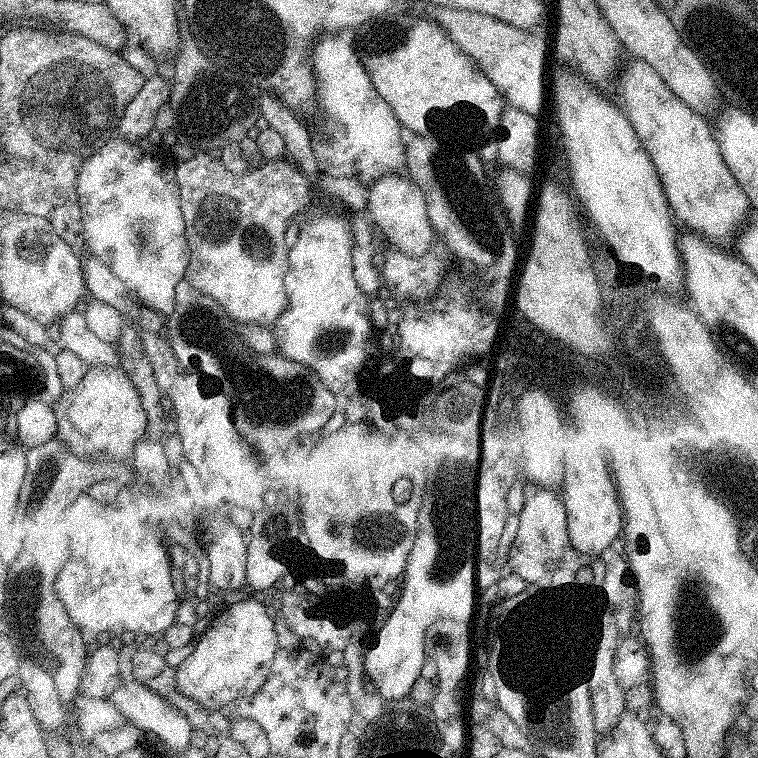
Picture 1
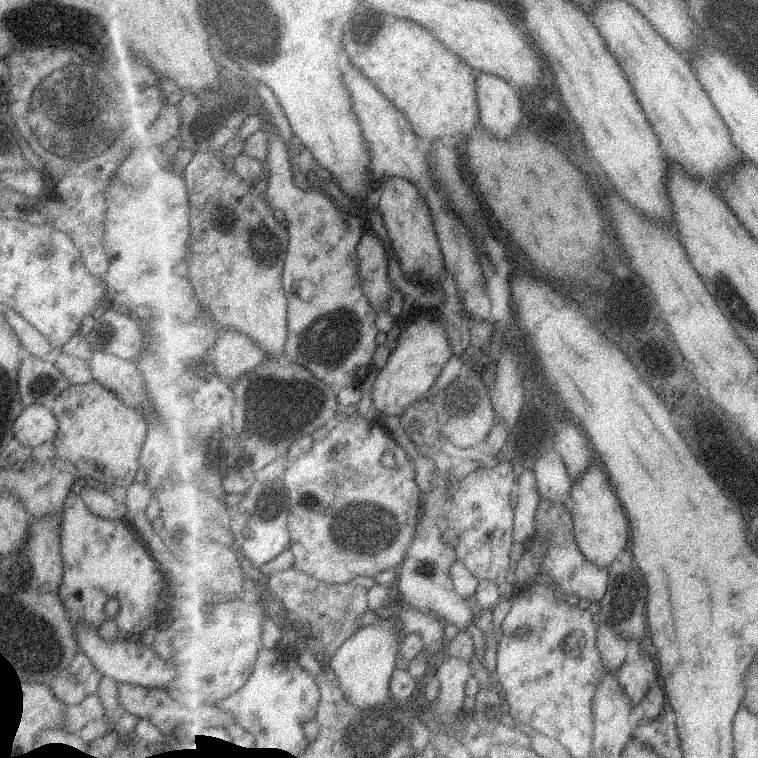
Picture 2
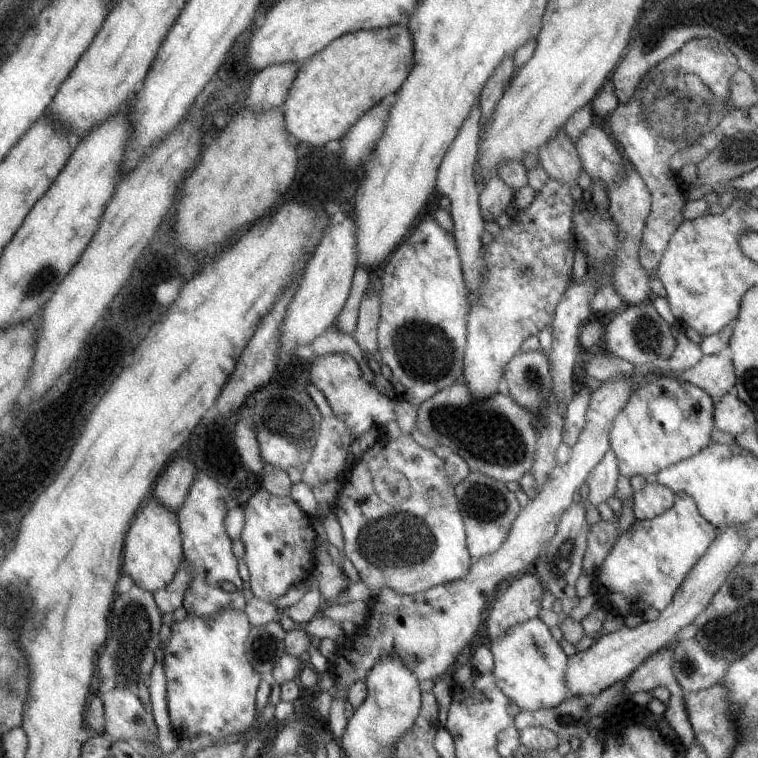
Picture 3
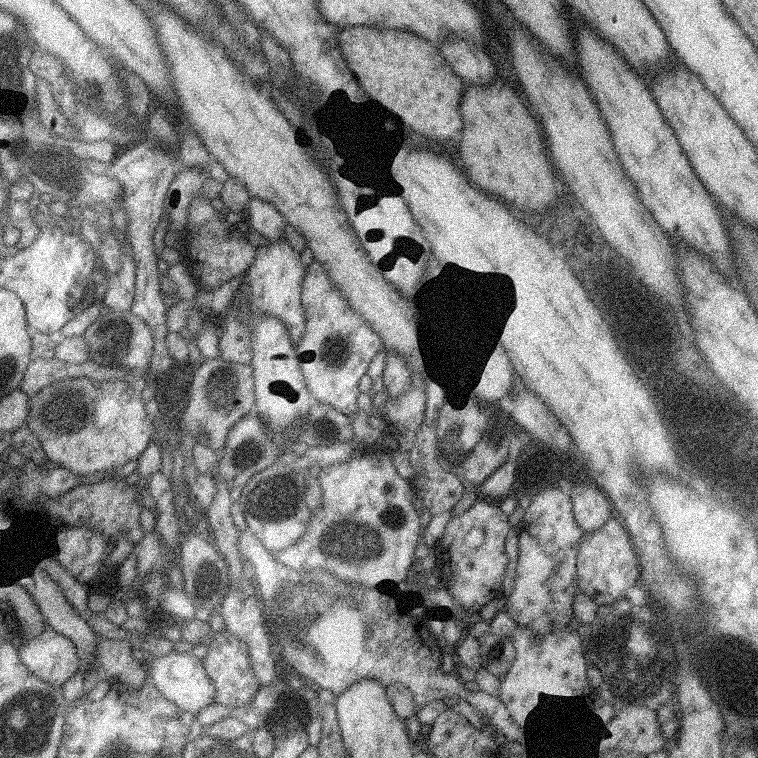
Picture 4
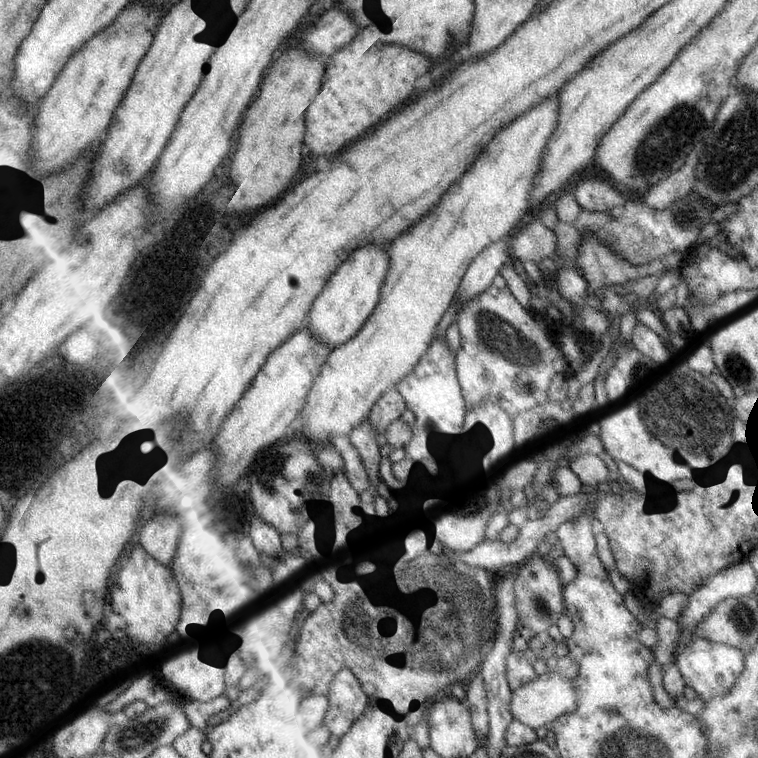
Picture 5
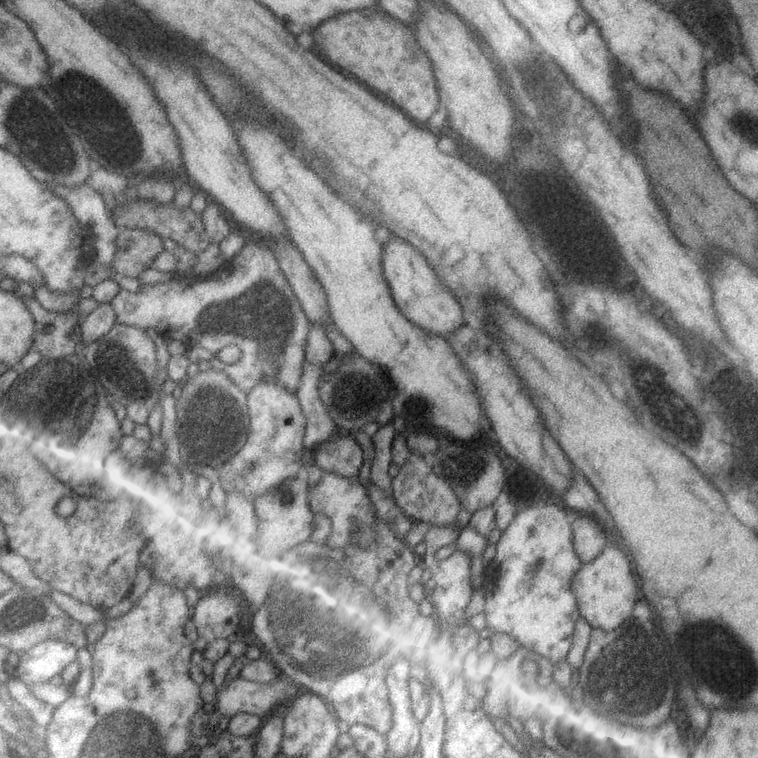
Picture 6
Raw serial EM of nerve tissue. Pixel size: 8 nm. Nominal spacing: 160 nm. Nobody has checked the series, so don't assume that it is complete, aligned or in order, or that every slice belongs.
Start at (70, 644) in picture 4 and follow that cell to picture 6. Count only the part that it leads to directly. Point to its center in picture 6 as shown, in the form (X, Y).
(42, 664)

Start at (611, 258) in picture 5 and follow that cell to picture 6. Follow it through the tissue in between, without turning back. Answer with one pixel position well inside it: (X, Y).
(138, 248)

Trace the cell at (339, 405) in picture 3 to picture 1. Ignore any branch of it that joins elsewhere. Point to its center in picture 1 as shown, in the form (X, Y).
(446, 329)

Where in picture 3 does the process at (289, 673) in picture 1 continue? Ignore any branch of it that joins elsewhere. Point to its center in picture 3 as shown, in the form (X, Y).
(477, 711)

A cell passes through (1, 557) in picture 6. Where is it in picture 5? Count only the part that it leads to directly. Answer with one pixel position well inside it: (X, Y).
(738, 579)

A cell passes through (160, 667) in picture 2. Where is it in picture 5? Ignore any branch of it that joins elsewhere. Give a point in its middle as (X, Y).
(548, 697)

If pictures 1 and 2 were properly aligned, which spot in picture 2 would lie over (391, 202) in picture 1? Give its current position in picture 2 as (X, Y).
(385, 191)

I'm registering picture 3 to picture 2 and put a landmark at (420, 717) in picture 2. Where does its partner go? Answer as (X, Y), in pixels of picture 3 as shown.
(336, 726)

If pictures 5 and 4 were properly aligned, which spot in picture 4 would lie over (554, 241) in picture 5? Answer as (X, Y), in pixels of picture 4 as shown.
(207, 211)

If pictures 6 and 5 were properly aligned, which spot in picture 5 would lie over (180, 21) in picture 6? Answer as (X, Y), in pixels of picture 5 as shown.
(570, 50)

